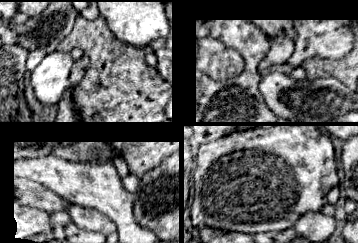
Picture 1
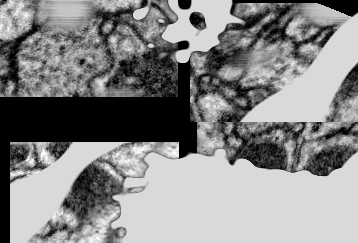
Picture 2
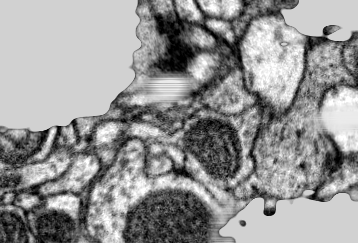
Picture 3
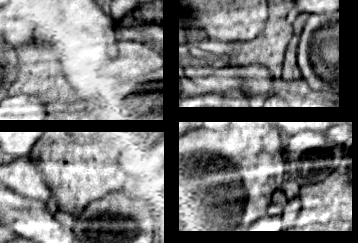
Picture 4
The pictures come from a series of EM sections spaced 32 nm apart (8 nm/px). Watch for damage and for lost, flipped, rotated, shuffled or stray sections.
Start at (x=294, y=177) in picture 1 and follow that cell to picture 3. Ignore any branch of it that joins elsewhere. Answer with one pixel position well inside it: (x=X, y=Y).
(x=164, y=229)

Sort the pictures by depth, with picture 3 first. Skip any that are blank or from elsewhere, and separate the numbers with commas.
3, 4, 2, 1

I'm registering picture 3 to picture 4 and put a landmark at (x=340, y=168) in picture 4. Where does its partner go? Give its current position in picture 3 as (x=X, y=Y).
(x=32, y=239)

